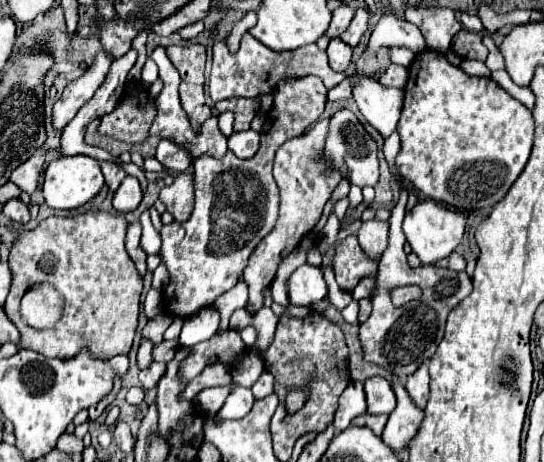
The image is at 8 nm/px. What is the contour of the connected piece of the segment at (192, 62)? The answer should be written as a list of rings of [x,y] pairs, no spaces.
[[[198,44],[170,46],[168,58],[180,73],[179,96],[182,108],[194,124],[202,124],[212,116],[204,102],[204,64],[206,50]]]

